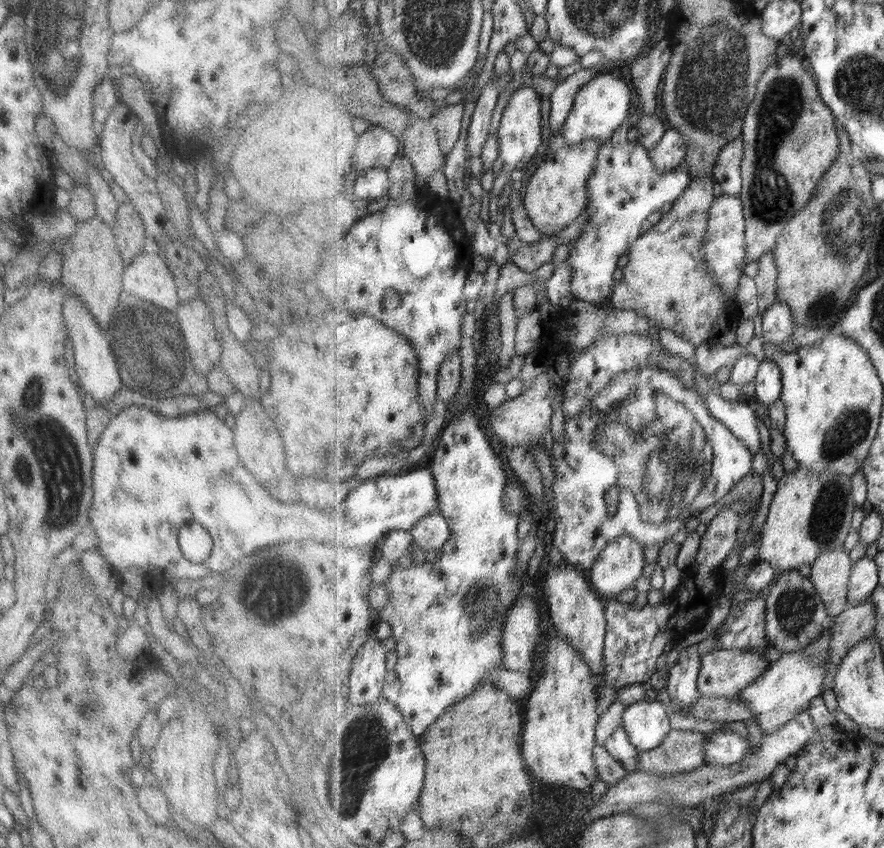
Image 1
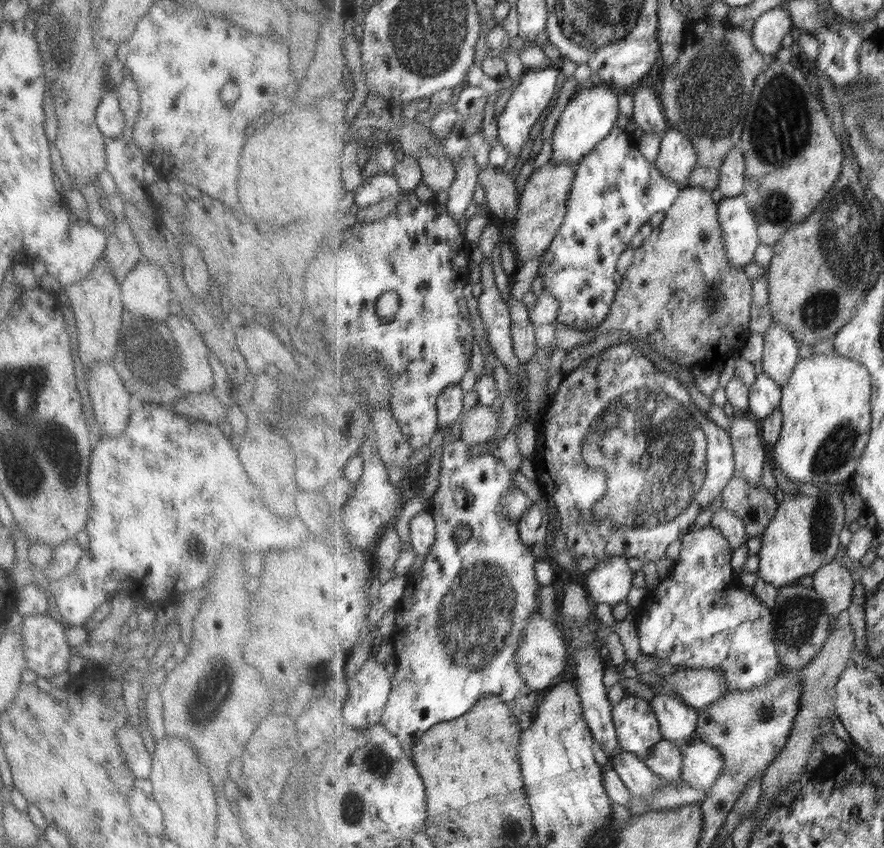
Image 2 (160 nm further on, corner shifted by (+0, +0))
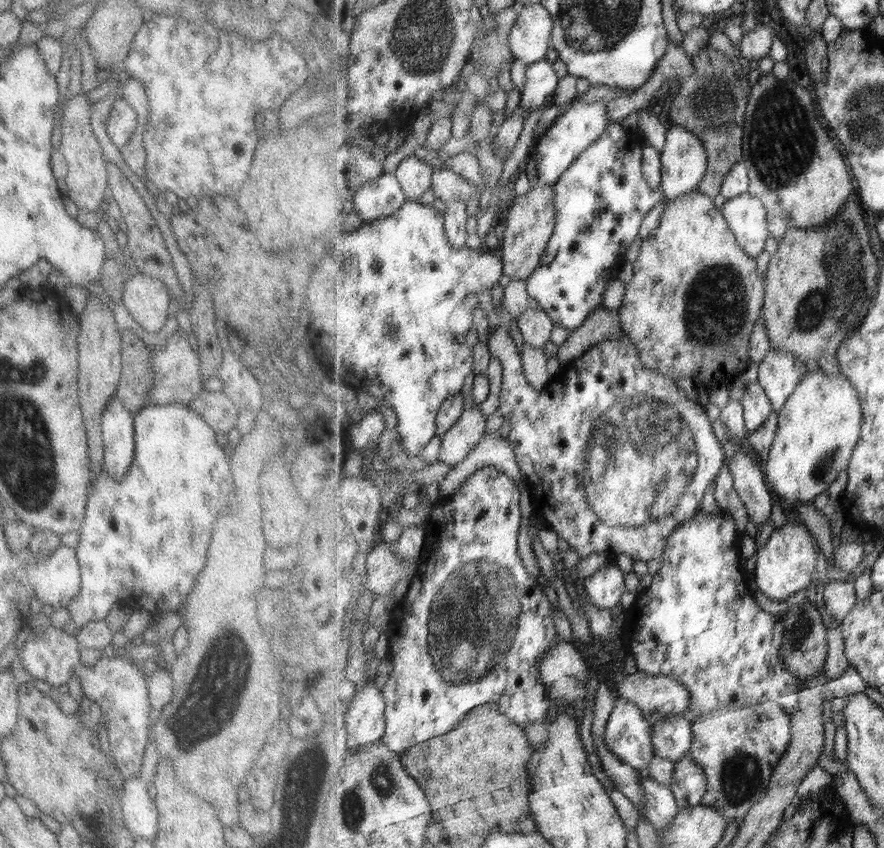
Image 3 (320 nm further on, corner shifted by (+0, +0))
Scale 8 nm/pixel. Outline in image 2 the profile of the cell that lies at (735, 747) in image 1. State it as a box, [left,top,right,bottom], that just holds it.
[680,740,722,792]

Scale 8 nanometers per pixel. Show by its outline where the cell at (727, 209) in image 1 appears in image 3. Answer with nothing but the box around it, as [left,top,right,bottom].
[722,192,772,257]

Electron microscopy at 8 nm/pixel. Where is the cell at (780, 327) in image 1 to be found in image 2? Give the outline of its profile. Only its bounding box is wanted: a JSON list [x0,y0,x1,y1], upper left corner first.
[763,322,800,386]

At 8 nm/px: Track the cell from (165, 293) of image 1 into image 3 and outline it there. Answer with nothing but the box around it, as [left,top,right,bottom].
[121,271,171,342]

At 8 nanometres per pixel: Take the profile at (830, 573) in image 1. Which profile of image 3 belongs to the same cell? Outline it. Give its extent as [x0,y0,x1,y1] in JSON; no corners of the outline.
[819,577,858,624]

